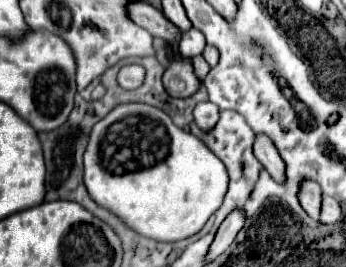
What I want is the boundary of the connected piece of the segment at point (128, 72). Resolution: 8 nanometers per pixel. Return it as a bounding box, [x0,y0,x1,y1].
[118,65,144,89]

